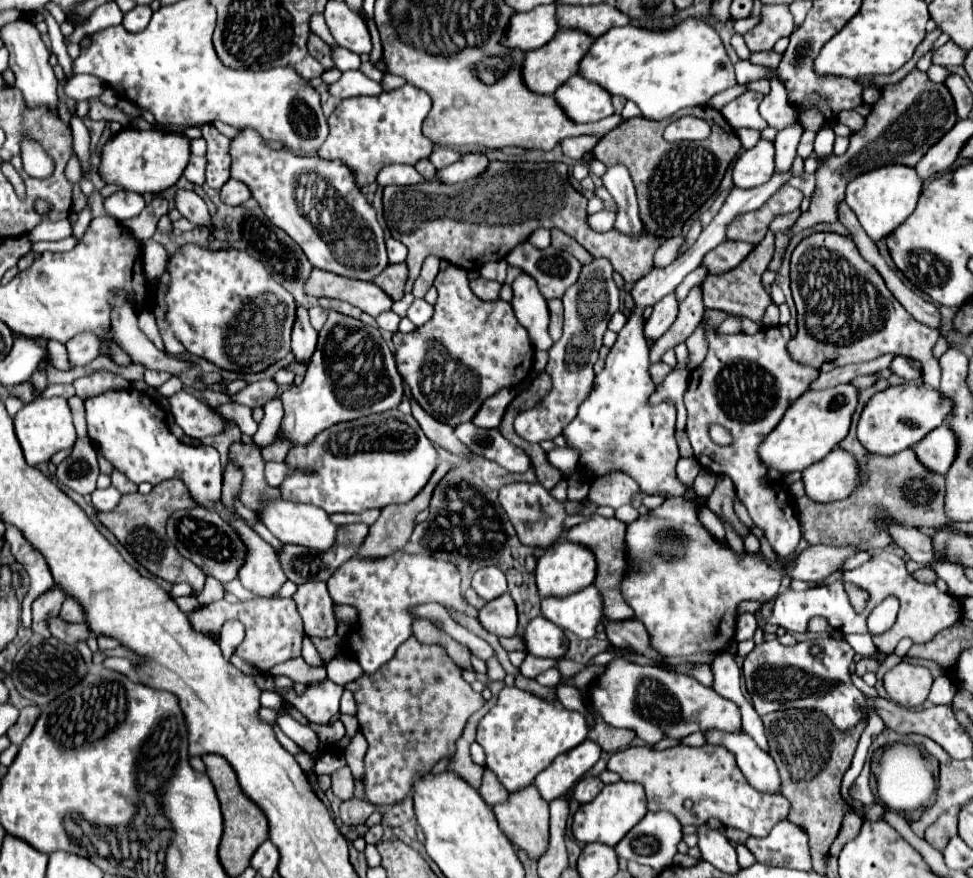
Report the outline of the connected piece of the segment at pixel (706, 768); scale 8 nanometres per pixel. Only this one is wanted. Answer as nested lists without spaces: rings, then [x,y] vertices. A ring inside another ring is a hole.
[[[629,746],[609,758],[607,770],[617,772],[621,780],[643,784],[649,810],[667,810],[675,814],[683,826],[701,826],[701,822],[707,822],[709,818],[719,818],[723,826],[733,826],[749,836],[763,838],[781,818],[787,818],[789,814],[789,800],[783,794],[757,794],[751,790],[733,754],[723,746],[675,746],[669,750]],[[685,800],[693,802],[691,810],[685,810]]]

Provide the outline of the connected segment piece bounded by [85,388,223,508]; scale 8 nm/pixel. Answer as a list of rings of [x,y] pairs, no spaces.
[[[107,390],[99,396],[85,400],[85,412],[87,412],[87,432],[97,450],[103,452],[103,456],[129,480],[135,484],[149,482],[159,484],[165,478],[179,478],[189,488],[195,502],[199,502],[205,508],[213,508],[213,502],[221,498],[221,482],[223,482],[223,468],[219,462],[219,452],[211,446],[187,446],[181,444],[167,428],[165,424],[165,410],[149,396],[137,390]]]

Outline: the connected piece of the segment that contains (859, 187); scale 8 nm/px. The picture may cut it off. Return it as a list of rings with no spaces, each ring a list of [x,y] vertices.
[[[903,164],[881,166],[853,178],[845,190],[845,202],[857,214],[867,236],[877,242],[885,238],[889,232],[893,232],[901,222],[905,222],[907,216],[911,216],[911,212],[917,206],[921,186],[923,180],[913,166],[903,166]]]

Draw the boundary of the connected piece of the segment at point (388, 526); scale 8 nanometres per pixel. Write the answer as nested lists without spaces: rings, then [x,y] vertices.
[[[441,462],[439,468],[435,470],[433,478],[427,482],[425,490],[421,490],[421,494],[417,494],[411,502],[385,506],[385,508],[381,510],[379,520],[369,528],[369,536],[365,538],[365,542],[363,542],[363,546],[361,546],[361,550],[359,550],[357,556],[359,556],[359,558],[371,558],[371,556],[375,558],[375,556],[389,556],[389,554],[393,554],[393,552],[397,552],[397,550],[403,550],[403,546],[407,544],[407,540],[409,540],[409,536],[411,536],[411,532],[413,532],[413,528],[415,528],[415,516],[429,506],[431,494],[433,494],[433,490],[435,490],[435,486],[445,478],[445,474],[447,474],[451,468],[453,468],[451,462]]]

